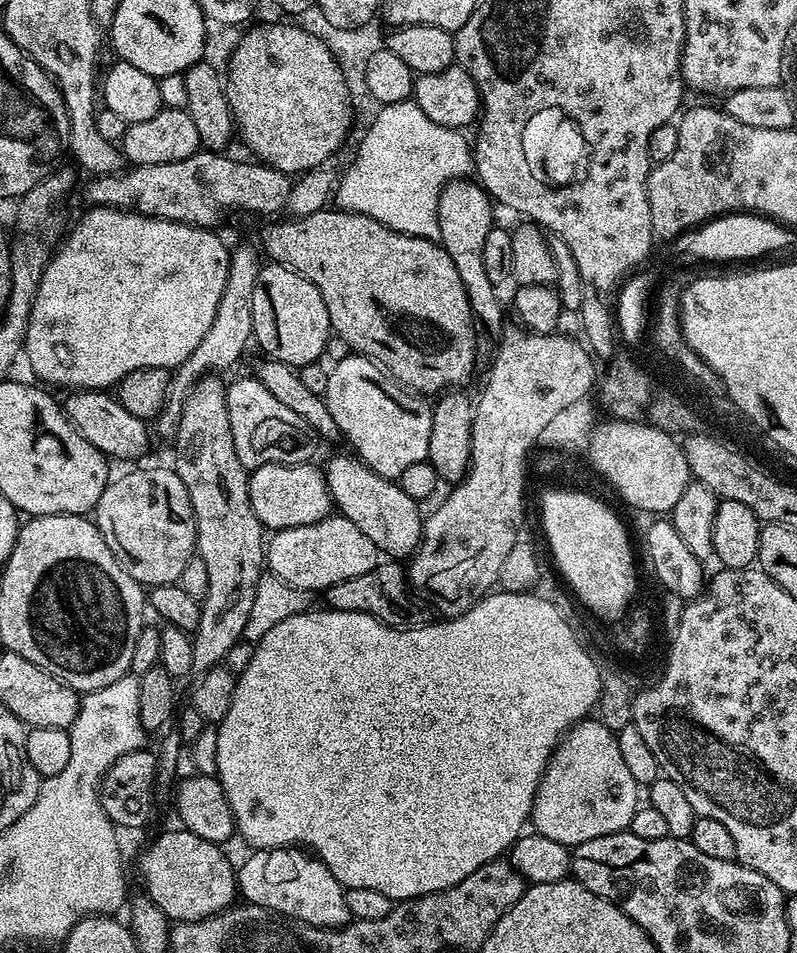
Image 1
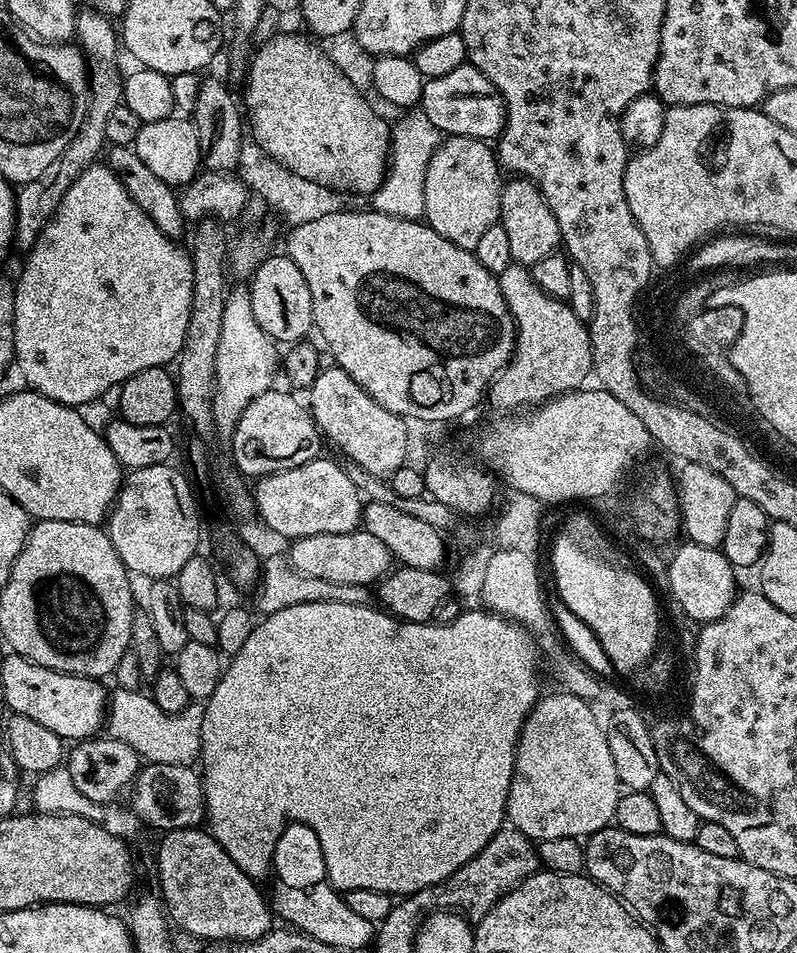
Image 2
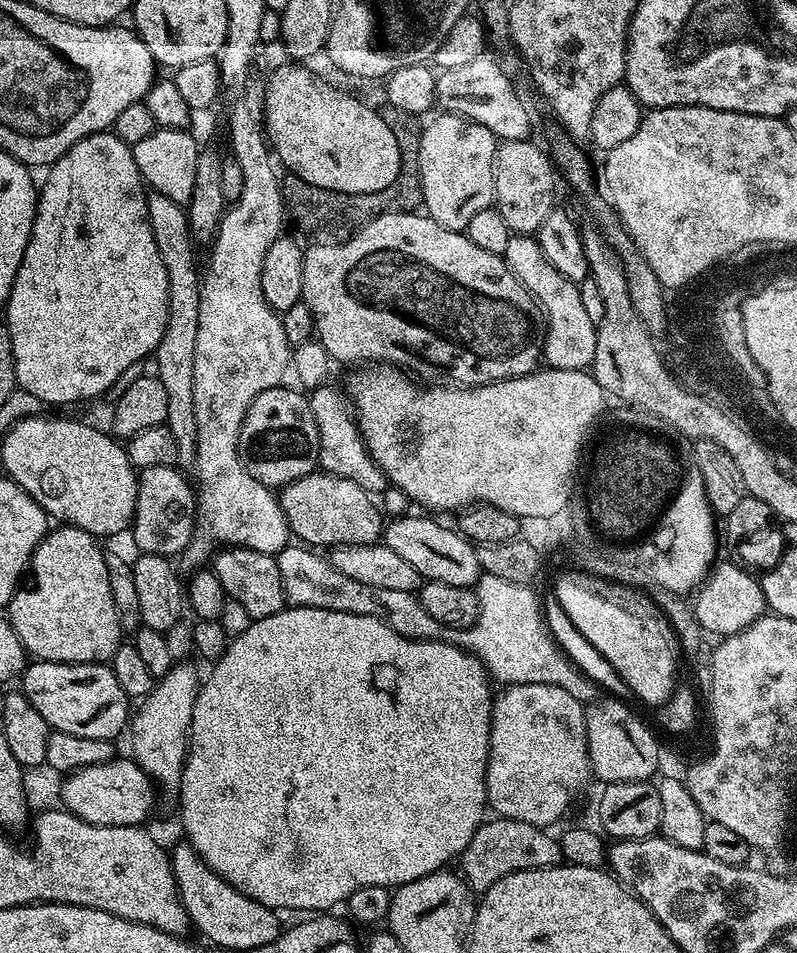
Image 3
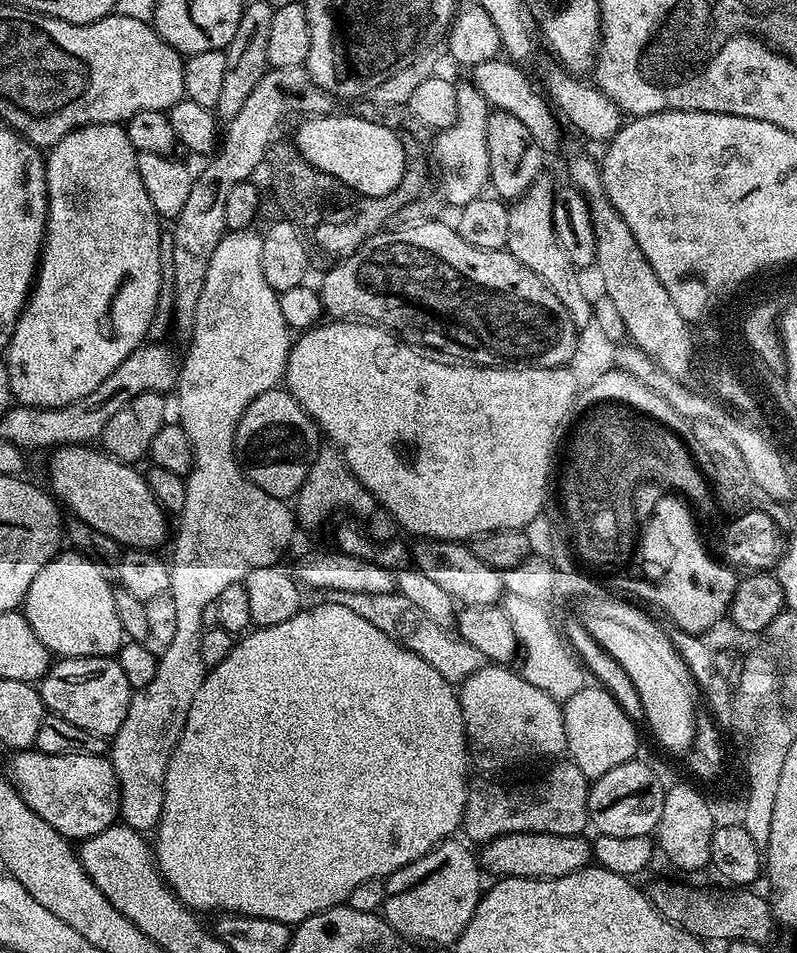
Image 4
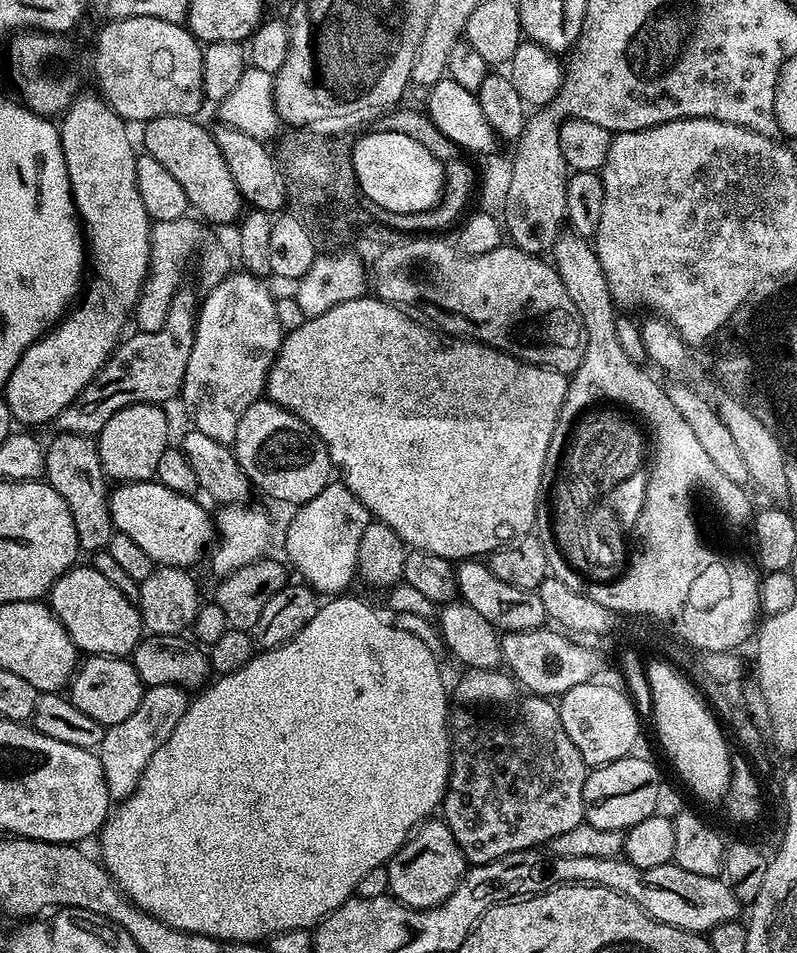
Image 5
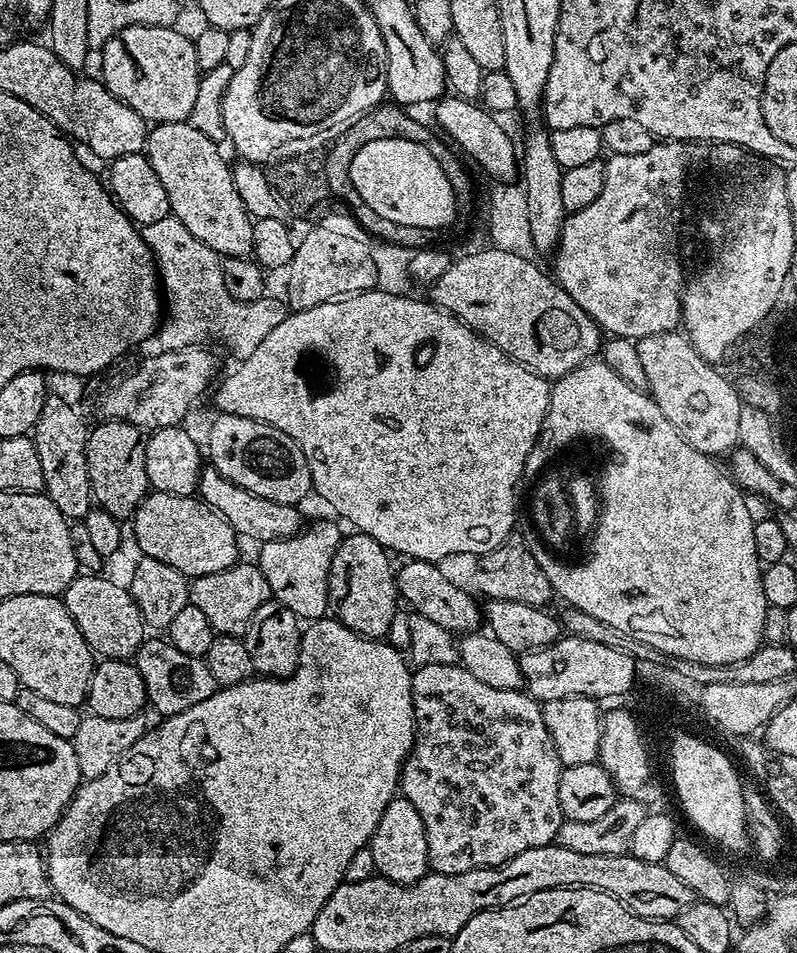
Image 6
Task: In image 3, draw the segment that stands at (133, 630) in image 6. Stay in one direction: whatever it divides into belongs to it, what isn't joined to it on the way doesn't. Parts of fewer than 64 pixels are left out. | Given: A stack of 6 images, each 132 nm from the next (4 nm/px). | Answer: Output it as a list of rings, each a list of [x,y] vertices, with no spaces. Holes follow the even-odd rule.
[[[56,526],[32,551],[30,571],[6,609],[7,618],[29,657],[55,664],[102,664],[111,661],[118,650],[122,629],[114,606],[114,594],[110,594],[110,574],[104,561],[106,552],[100,549],[100,544],[101,541],[86,530]]]

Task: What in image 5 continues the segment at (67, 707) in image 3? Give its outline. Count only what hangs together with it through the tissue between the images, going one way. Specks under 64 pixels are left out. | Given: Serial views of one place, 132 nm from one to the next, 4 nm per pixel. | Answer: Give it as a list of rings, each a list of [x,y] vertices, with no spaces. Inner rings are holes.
[[[89,655],[88,660],[77,667],[71,681],[70,699],[82,714],[90,714],[94,722],[105,726],[111,726],[130,718],[134,710],[144,701],[146,685],[134,670],[131,659],[122,656],[93,656]]]

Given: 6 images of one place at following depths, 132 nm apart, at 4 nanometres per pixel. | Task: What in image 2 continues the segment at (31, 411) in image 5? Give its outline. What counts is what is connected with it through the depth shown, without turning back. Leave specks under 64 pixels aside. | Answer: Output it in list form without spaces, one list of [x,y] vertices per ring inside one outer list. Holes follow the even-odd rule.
[[[97,162],[91,164],[85,172],[75,180],[70,186],[70,190],[66,190],[66,194],[62,198],[62,202],[56,207],[56,213],[50,218],[50,222],[46,222],[46,226],[41,230],[40,237],[34,242],[34,246],[26,254],[28,260],[24,264],[24,269],[20,272],[20,277],[15,277],[14,285],[16,297],[14,298],[14,350],[15,367],[20,367],[20,372],[24,375],[24,380],[29,389],[33,392],[40,392],[46,398],[50,398],[59,404],[66,404],[69,406],[81,406],[80,404],[88,404],[91,400],[96,400],[99,396],[104,396],[108,391],[115,389],[117,386],[129,380],[134,374],[138,374],[138,370],[150,370],[151,368],[163,368],[171,365],[173,361],[180,355],[183,350],[183,342],[186,338],[186,328],[190,325],[190,310],[191,302],[194,301],[194,266],[192,265],[192,258],[187,247],[179,248],[181,245],[175,240],[171,240],[166,234],[162,234],[162,230],[158,230],[158,226],[154,226],[154,222],[145,214],[138,206],[138,202],[134,202],[134,198],[130,198],[130,194],[126,190],[126,186],[122,186],[122,182],[112,173],[111,168],[107,163]]]

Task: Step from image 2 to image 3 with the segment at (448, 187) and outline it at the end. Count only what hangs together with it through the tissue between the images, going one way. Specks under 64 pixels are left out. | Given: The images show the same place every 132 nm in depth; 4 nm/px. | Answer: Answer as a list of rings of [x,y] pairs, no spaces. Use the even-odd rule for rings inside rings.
[[[451,114],[433,115],[420,136],[416,164],[420,167],[420,188],[424,191],[423,211],[451,232],[464,232],[474,214],[493,207],[496,199],[494,174],[498,141],[486,126]]]

